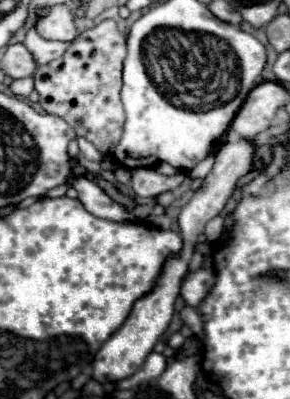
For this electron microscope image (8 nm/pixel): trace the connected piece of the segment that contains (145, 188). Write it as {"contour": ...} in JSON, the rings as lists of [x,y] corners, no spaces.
{"contour":[[[143,167],[143,169],[133,169],[131,175],[131,187],[137,197],[157,197],[165,191],[173,191],[183,183],[185,175],[177,173],[173,177],[165,177],[157,173],[155,169]]]}

